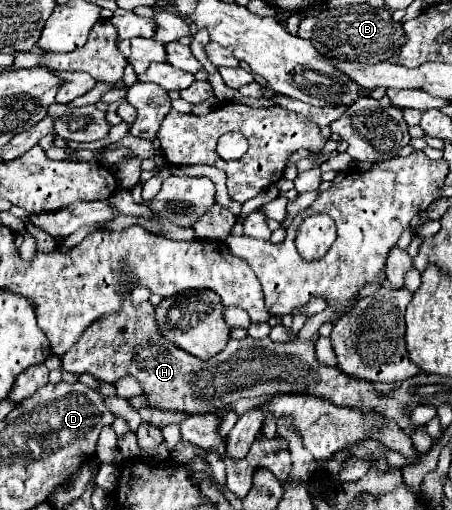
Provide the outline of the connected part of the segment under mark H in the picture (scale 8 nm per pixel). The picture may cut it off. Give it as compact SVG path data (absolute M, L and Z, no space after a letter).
M126 283L122 287L120 311L94 321L94 325L80 335L76 345L64 353L62 369L78 375L90 373L106 383L116 383L118 379L130 375L142 385L150 407L172 411L180 409L188 415L212 413L244 397L262 397L270 393L314 393L318 397L326 397L338 407L344 405L354 409L382 411L408 435L414 429L414 425L408 423L410 413L406 413L398 401L384 399L368 381L346 377L342 371L338 371L338 367L320 365L314 357L314 345L310 341L296 339L290 343L276 343L270 337L246 337L240 341L230 339L218 357L208 361L192 357L164 337L164 333L158 329L154 305L150 301L132 305L132 289L134 287Z

